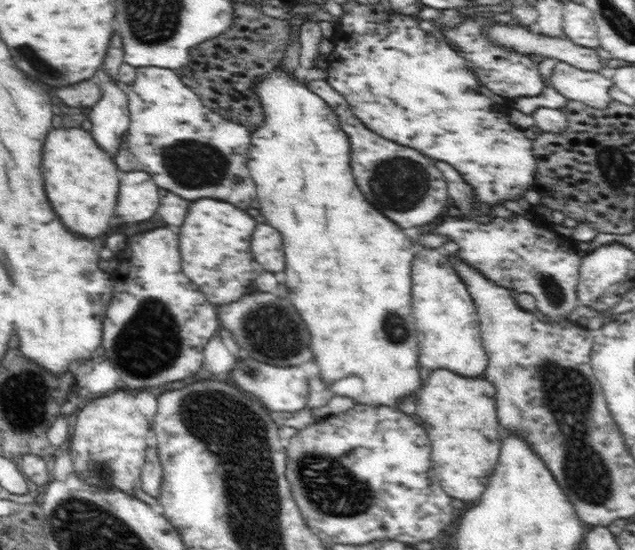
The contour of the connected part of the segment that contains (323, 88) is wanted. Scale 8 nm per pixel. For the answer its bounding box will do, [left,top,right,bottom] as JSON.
[308,79,450,228]

